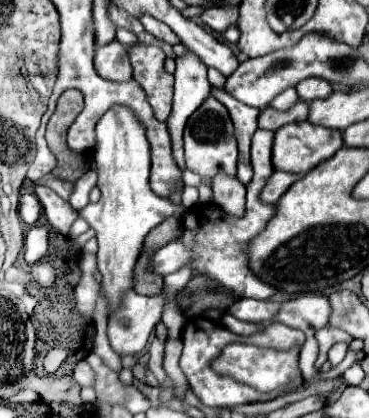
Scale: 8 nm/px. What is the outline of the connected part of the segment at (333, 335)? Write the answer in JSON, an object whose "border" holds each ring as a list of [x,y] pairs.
{"border":[[[324,327],[317,331],[315,338],[319,340],[319,357],[315,362],[315,367],[318,370],[327,361],[327,351],[329,351],[337,341],[343,341],[343,343],[351,343],[351,341],[353,341],[353,337],[347,335],[345,331],[331,329],[331,327]]]}

